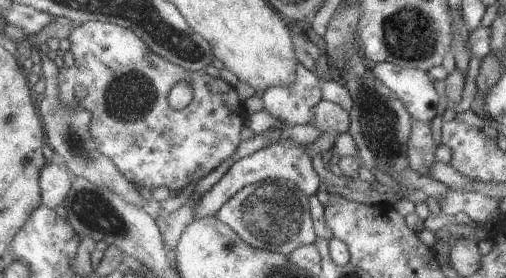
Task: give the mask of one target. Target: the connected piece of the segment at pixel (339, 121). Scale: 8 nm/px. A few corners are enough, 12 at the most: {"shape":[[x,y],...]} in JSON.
{"shape":[[327,100],[312,107],[311,125],[321,137],[313,146],[320,152],[348,130],[348,113]]}

